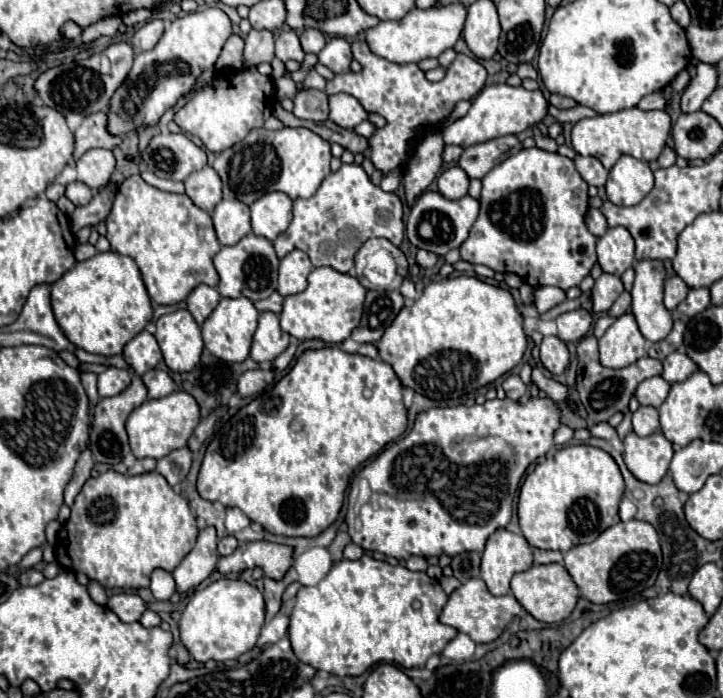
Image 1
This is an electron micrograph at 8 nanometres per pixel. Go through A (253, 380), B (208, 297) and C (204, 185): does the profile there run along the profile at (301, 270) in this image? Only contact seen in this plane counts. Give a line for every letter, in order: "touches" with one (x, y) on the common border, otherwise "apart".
A: apart
B: apart
C: apart

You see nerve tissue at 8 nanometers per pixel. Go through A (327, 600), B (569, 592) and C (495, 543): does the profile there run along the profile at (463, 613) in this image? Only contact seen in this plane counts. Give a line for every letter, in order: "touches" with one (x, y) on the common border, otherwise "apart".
A: touches (443, 622)
B: touches (516, 599)
C: touches (490, 591)

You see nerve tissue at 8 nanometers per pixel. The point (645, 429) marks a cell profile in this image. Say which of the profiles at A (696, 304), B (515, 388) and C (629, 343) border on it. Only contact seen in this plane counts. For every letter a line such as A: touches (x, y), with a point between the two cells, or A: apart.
A: apart
B: apart
C: apart

